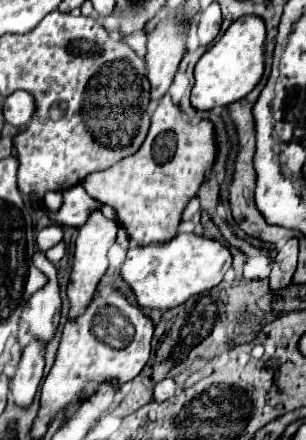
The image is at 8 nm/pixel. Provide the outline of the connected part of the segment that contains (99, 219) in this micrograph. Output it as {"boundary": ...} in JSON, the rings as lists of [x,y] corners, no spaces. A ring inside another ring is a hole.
{"boundary":[[[93,212],[87,220],[87,224],[83,224],[79,228],[79,236],[75,240],[75,260],[73,260],[73,272],[71,272],[71,282],[67,288],[69,300],[71,300],[71,312],[69,318],[79,316],[89,302],[93,298],[93,292],[97,288],[97,282],[101,280],[101,276],[105,274],[109,260],[107,260],[107,250],[113,246],[115,236],[117,236],[117,222],[115,220],[107,220],[101,212]]]}

